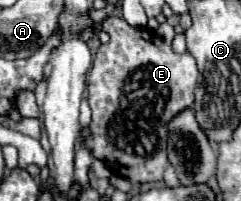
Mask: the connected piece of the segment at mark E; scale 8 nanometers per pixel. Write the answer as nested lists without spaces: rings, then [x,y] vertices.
[[[110,16],[104,22],[104,30],[110,34],[110,42],[102,44],[88,72],[88,102],[92,108],[92,140],[90,150],[102,162],[106,162],[116,174],[130,182],[158,182],[168,166],[168,120],[192,106],[188,94],[194,92],[198,80],[198,68],[190,54],[176,54],[170,44],[152,34],[150,28],[132,28],[124,18]]]

